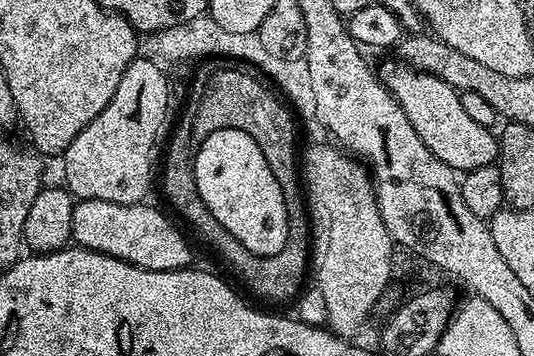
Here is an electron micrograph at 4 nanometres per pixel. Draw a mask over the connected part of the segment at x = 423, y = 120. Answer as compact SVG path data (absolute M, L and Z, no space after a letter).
M392 58L383 65L378 65L377 75L386 84L395 97L395 101L405 110L405 118L417 130L421 142L429 146L429 150L441 162L454 168L456 173L466 174L486 164L495 164L499 155L500 141L492 129L481 122L473 122L465 106L461 106L461 95L449 82L427 72L419 72L410 64Z

